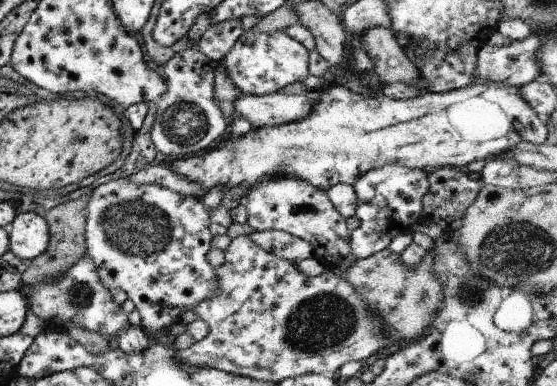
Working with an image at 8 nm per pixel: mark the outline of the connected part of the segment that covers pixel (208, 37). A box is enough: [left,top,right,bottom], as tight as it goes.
[196,19,243,63]

